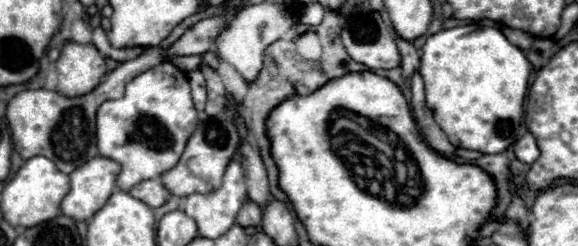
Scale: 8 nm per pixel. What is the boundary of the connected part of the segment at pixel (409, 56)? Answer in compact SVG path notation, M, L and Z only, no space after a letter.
M386 18L386 24L388 24L388 28L390 28L390 32L392 32L394 40L396 40L396 46L398 46L398 50L400 50L400 56L402 56L402 74L404 74L404 78L408 78L408 76L410 76L414 70L418 70L418 66L420 66L420 52L414 48L412 42L400 38L400 36L394 32L394 28L392 28L392 24L390 24L388 18Z

